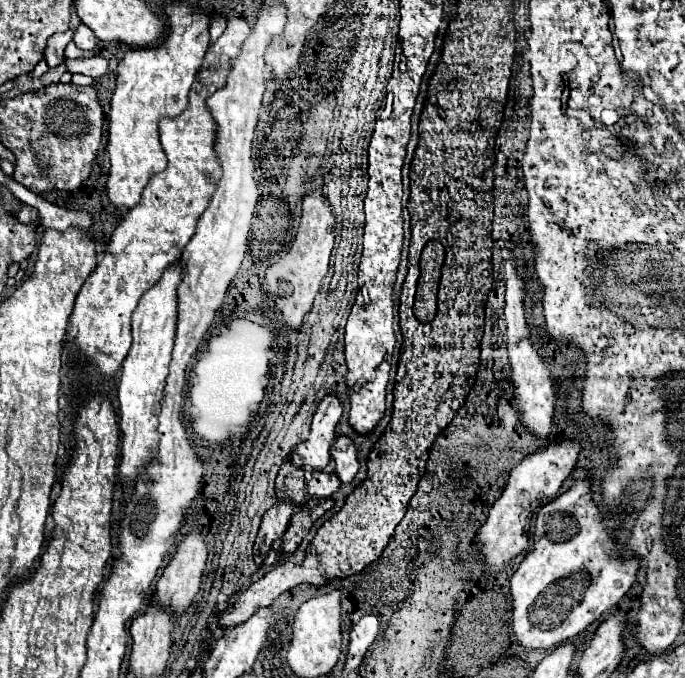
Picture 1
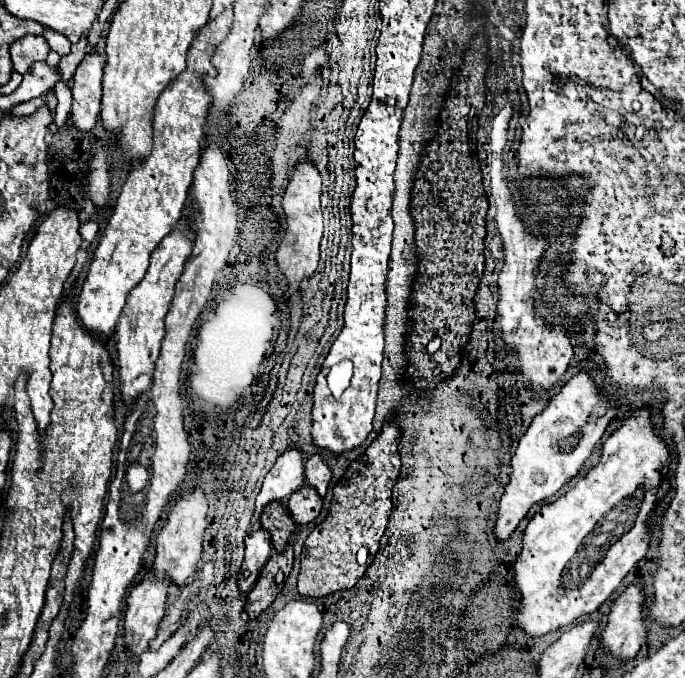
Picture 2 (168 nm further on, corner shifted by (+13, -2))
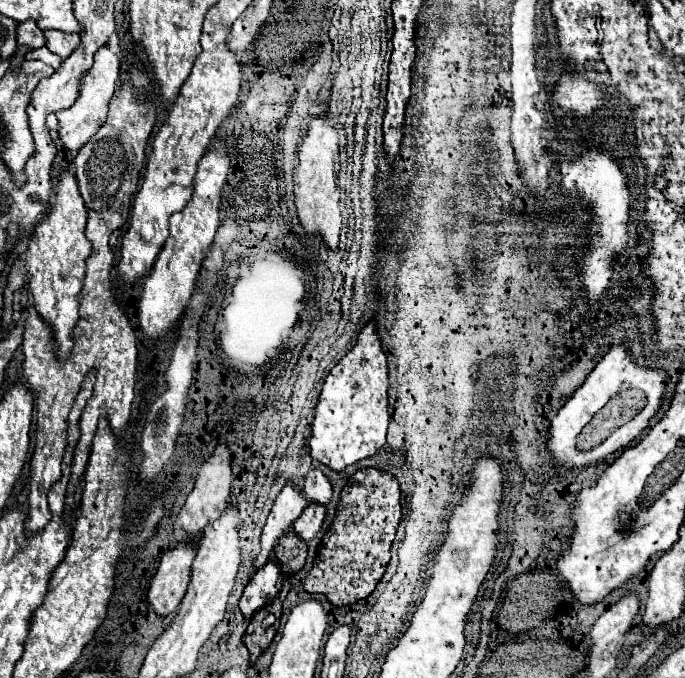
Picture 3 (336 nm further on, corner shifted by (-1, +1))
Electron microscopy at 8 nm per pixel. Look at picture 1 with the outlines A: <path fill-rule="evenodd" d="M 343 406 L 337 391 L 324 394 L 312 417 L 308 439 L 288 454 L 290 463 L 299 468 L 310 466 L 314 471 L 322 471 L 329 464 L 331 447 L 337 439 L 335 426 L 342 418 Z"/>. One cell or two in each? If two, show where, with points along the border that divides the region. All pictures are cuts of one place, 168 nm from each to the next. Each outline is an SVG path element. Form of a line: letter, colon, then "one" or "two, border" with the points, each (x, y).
A: one

